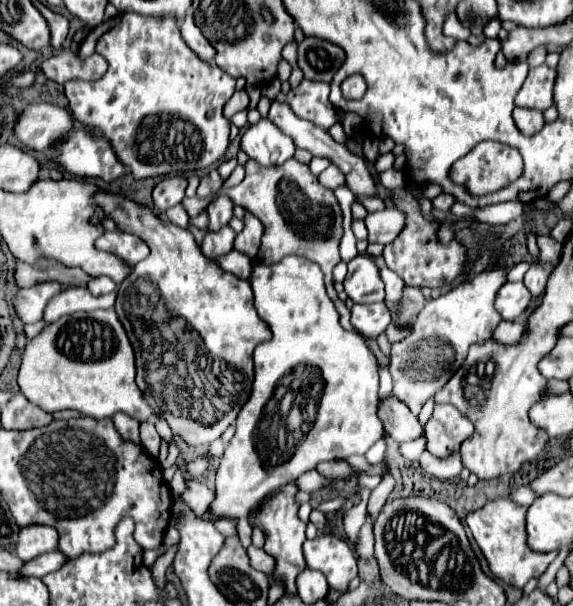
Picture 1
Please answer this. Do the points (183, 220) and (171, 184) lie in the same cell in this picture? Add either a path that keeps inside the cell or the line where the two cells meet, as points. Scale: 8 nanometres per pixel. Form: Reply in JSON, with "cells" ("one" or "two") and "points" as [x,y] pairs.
{"cells":"two","points":[[162,215],[169,208],[172,208],[173,206],[182,203]]}

